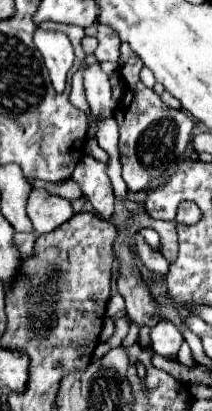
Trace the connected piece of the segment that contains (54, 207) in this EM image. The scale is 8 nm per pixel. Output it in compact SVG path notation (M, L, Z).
M34 187L28 195L28 205L26 205L28 217L34 223L36 233L50 233L62 223L66 223L74 213L72 205L68 199L50 195L46 189Z

